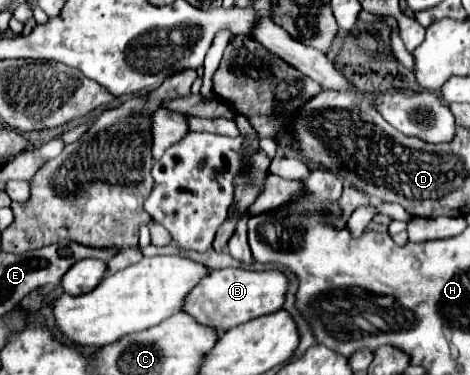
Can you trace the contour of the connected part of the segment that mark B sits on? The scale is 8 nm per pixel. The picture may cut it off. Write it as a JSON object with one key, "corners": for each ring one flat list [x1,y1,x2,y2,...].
{"corners":[[220,269,210,271,184,299,182,311,196,317,200,325,216,331,228,331,240,323,260,315,274,313,284,303,288,279,280,271,246,271,246,269]]}

